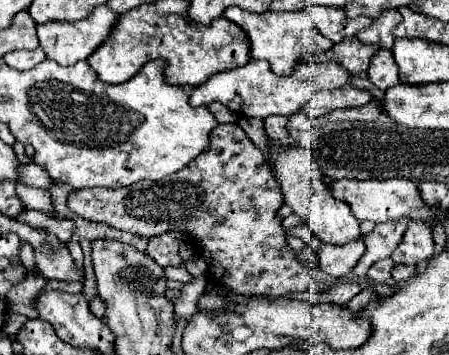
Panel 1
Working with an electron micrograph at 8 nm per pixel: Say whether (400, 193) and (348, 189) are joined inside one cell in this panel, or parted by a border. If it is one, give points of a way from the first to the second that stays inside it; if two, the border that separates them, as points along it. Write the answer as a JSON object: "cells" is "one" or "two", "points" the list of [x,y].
{"cells":"one","points":[[400,189]]}

